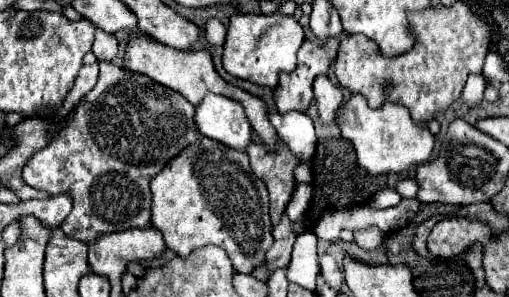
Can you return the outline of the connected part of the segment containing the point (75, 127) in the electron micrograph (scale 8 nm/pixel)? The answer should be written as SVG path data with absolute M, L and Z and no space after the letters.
M100 61L100 77L96 87L80 99L80 105L72 121L60 131L60 135L42 151L34 153L24 167L24 181L36 189L44 189L52 195L70 193L74 197L74 207L70 215L60 223L60 229L86 245L94 243L100 233L124 231L124 229L144 229L152 219L152 193L150 181L160 173L160 167L168 165L186 147L200 141L200 131L196 131L194 121L196 107L186 101L180 93L152 81L146 75L130 73L116 67L110 61Z

